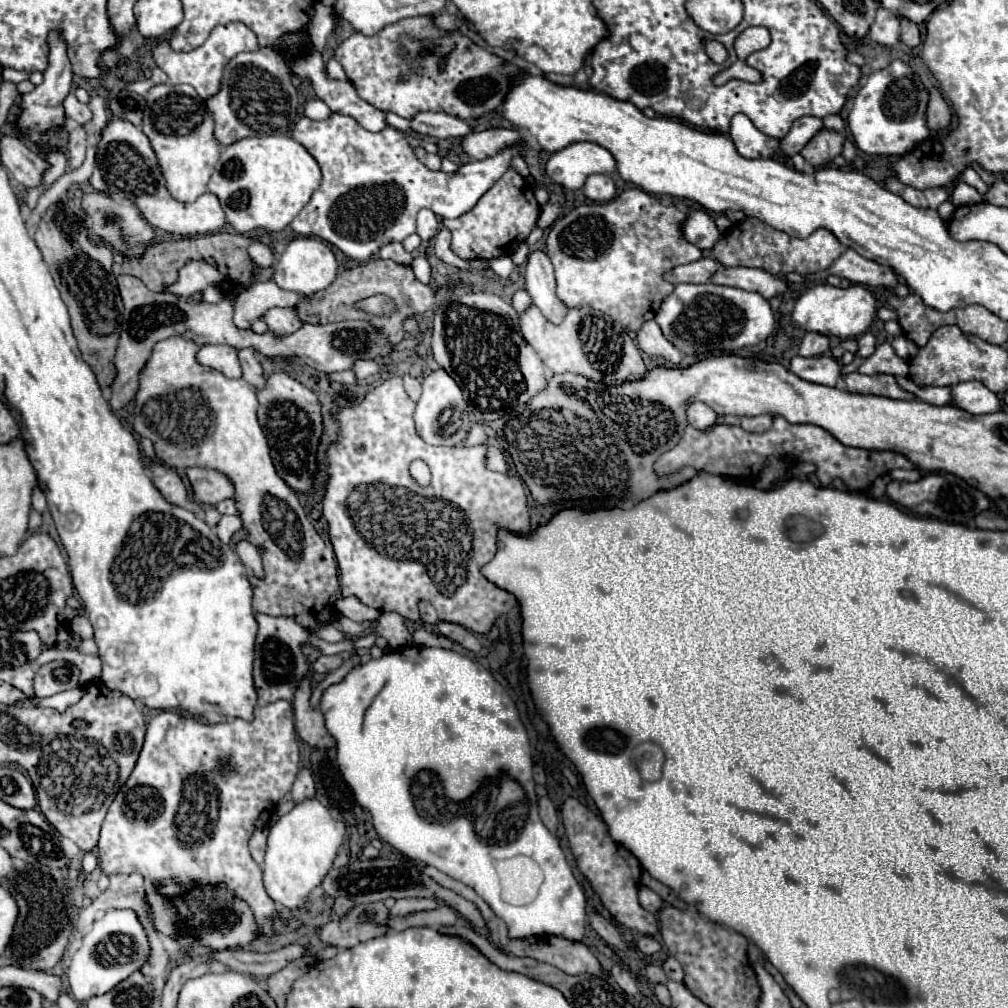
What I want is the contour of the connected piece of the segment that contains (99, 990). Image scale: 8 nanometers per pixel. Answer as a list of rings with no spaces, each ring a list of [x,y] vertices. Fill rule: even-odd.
[[[110,910],[104,918],[94,922],[92,930],[82,940],[82,946],[72,956],[68,966],[70,994],[80,1002],[86,1002],[98,994],[106,994],[118,982],[126,980],[134,970],[140,970],[148,960],[148,952],[148,940],[136,914],[132,910]]]

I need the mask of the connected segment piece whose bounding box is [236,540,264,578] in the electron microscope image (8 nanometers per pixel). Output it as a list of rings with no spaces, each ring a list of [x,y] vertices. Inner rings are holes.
[[[240,540],[236,542],[236,554],[240,556],[240,560],[244,562],[246,568],[250,568],[250,572],[256,576],[256,578],[264,578],[264,570],[262,570],[262,558],[256,550],[256,546],[248,540]]]

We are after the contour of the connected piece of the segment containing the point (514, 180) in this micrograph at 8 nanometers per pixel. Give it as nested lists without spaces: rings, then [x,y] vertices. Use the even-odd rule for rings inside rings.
[[[512,168],[478,200],[478,204],[454,218],[454,220],[442,220],[444,228],[452,234],[452,252],[464,260],[492,260],[500,256],[510,256],[520,242],[528,238],[532,228],[536,226],[536,220],[540,216],[540,204],[536,202],[532,188],[526,186],[526,180],[514,172]]]

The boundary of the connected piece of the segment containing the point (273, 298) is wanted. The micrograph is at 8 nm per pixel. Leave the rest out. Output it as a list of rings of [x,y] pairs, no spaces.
[[[272,280],[254,282],[248,288],[244,288],[240,292],[238,300],[234,302],[234,310],[244,312],[244,320],[236,320],[236,326],[248,330],[254,324],[254,320],[258,320],[266,310],[270,310],[274,306],[294,308],[302,300],[310,300],[310,298],[302,298],[300,294],[280,290]]]

